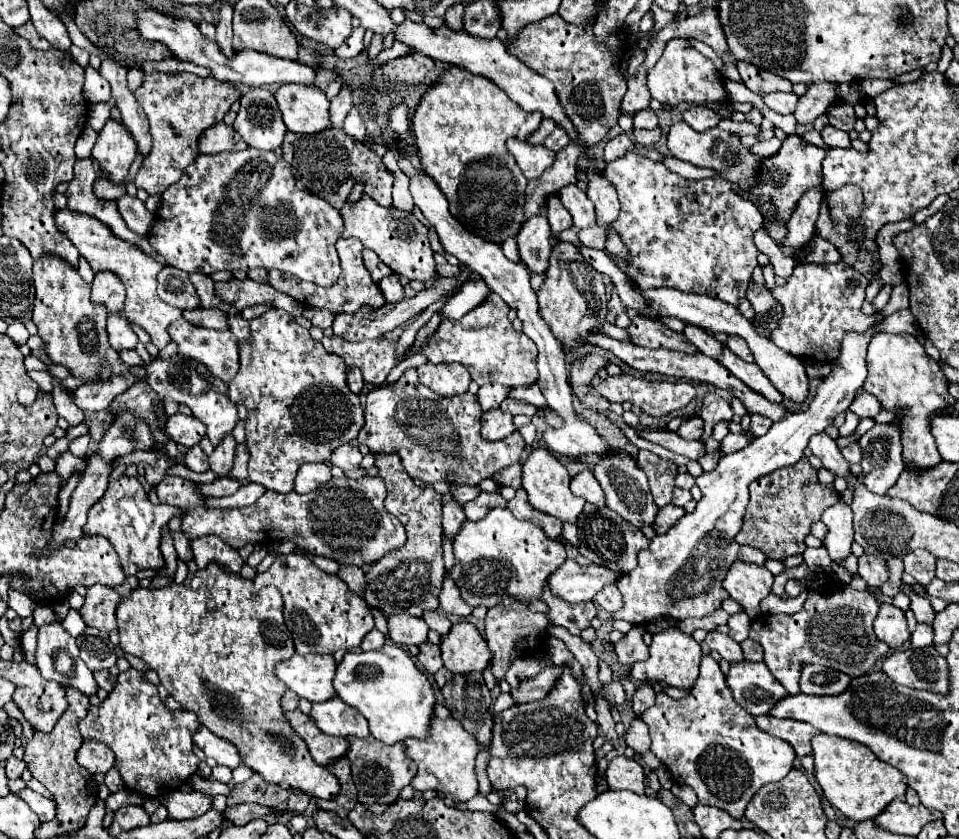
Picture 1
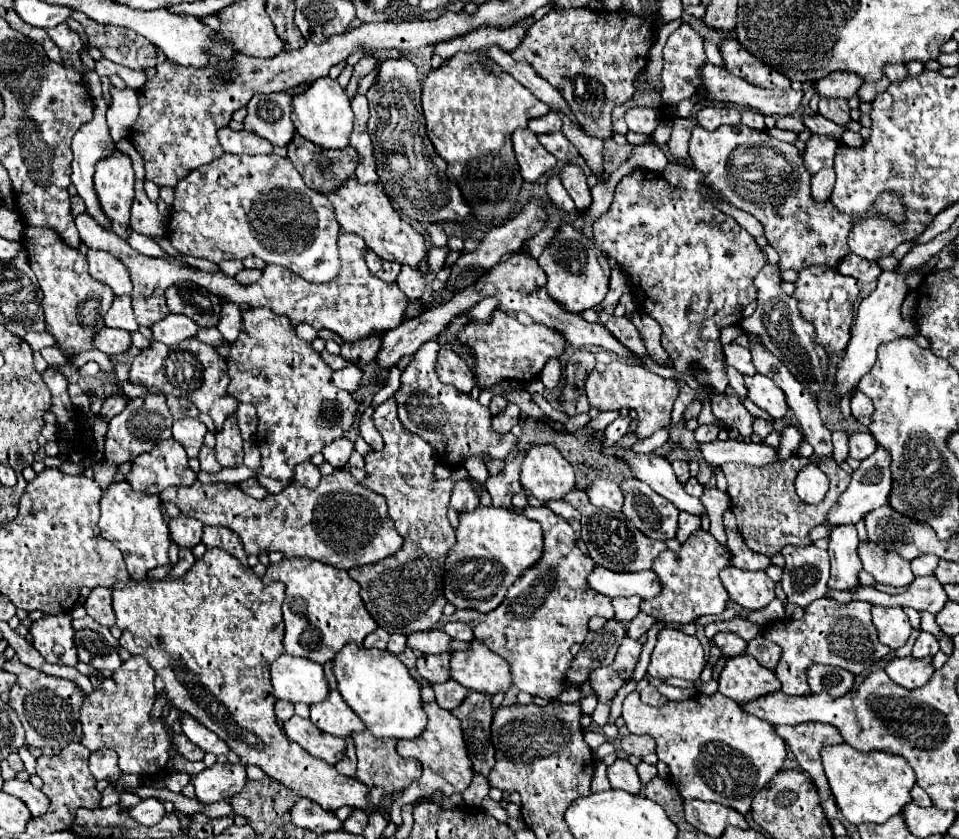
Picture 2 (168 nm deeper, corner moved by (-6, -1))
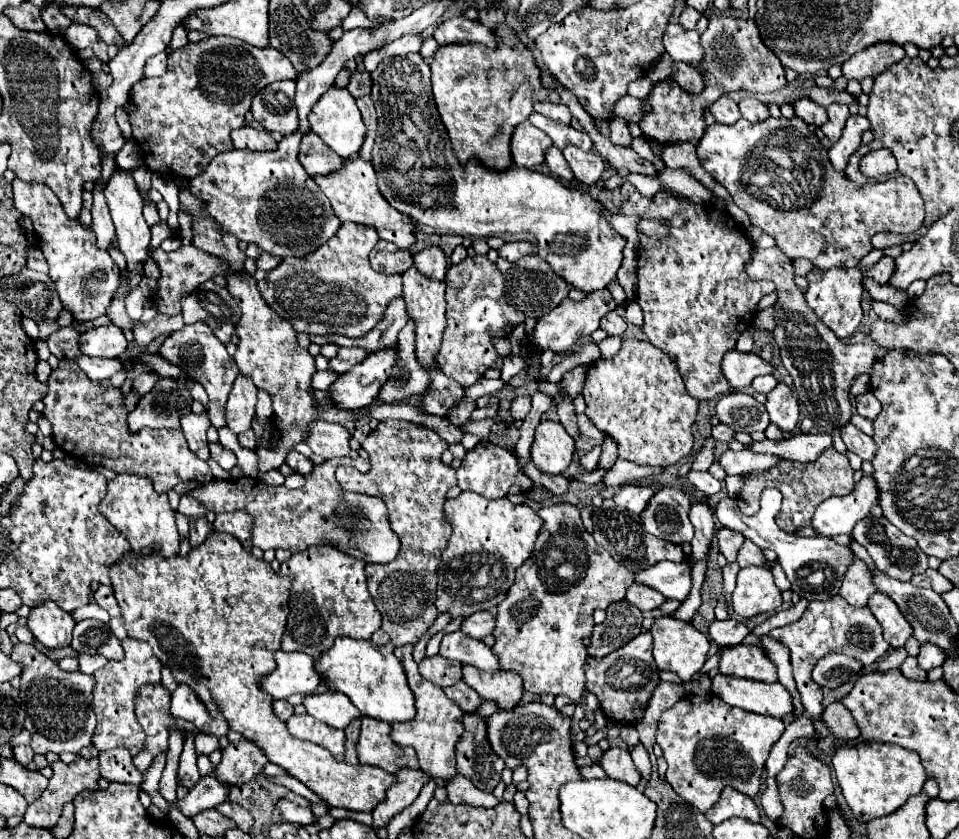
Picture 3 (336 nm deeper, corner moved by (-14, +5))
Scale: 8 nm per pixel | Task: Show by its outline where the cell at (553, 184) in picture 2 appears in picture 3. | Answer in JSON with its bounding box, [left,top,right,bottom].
[546,145,574,183]

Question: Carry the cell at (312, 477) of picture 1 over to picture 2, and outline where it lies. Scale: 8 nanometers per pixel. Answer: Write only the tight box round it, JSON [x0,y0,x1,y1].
[294,463,322,489]

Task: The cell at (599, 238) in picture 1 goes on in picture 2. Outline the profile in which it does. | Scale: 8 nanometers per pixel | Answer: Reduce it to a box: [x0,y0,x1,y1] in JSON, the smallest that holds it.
[594,163,768,395]

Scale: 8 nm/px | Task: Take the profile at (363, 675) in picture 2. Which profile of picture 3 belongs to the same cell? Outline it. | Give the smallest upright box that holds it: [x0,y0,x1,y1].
[316,637,416,723]

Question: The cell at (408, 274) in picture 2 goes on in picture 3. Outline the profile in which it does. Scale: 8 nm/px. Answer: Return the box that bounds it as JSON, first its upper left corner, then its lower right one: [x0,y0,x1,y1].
[414,245,448,281]

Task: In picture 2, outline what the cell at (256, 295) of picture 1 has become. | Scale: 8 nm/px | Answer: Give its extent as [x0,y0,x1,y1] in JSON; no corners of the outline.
[236,269,262,285]

